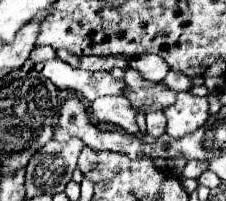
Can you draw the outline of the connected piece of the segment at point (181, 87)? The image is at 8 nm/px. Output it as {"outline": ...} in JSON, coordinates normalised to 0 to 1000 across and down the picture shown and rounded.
{"outline":[[[743,353],[743,373],[726,383],[726,403],[717,403],[743,443],[761,443],[761,453],[832,453],[841,433],[850,433],[850,413],[841,413],[841,393],[823,383],[823,373],[805,373],[805,363],[761,363],[761,353]]]}

